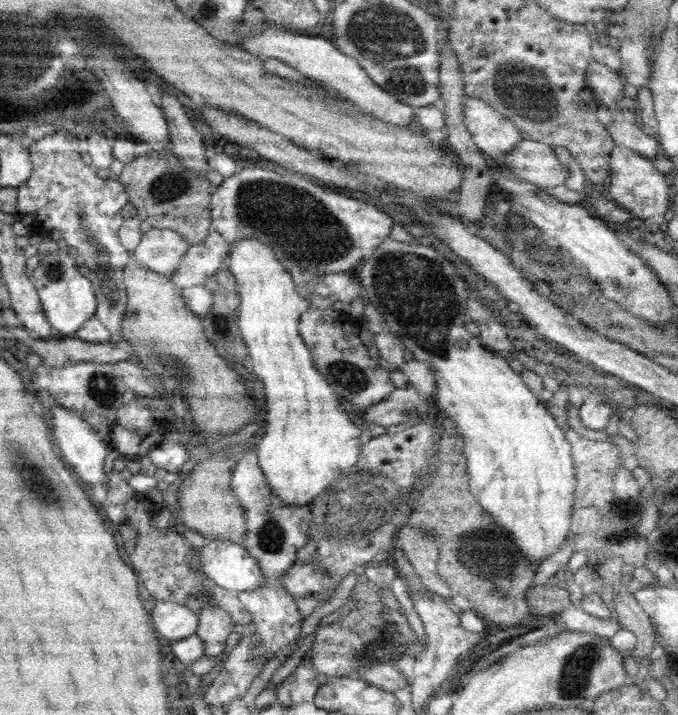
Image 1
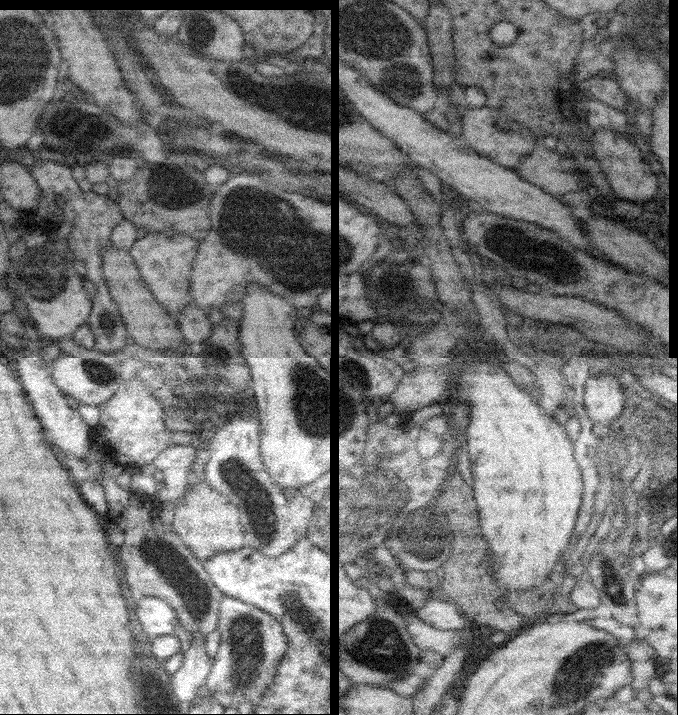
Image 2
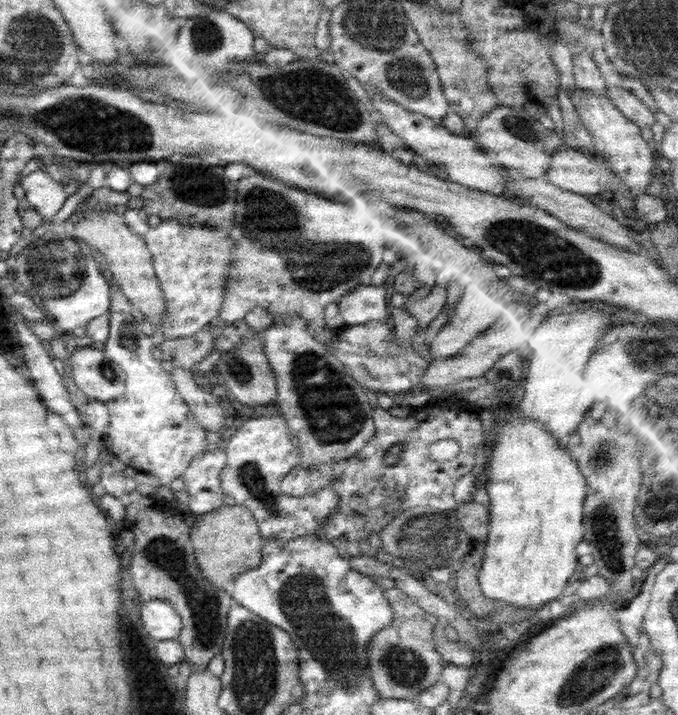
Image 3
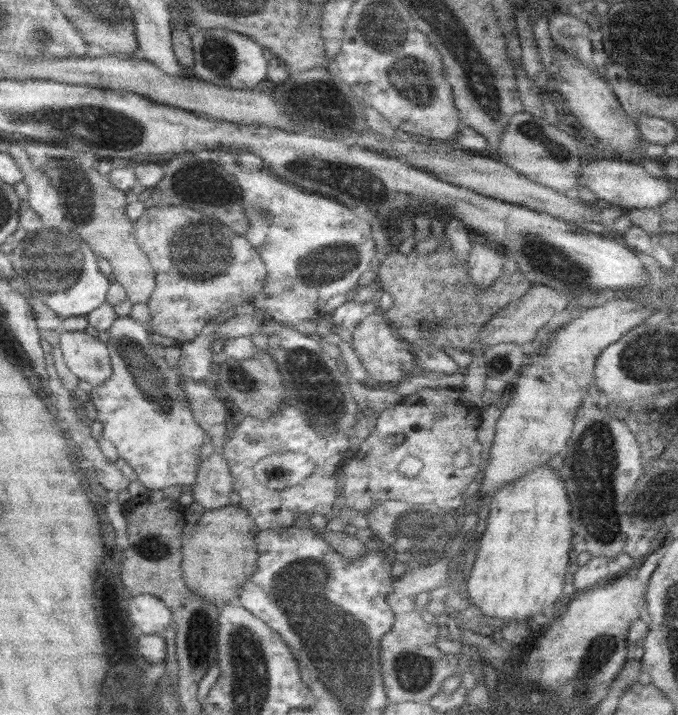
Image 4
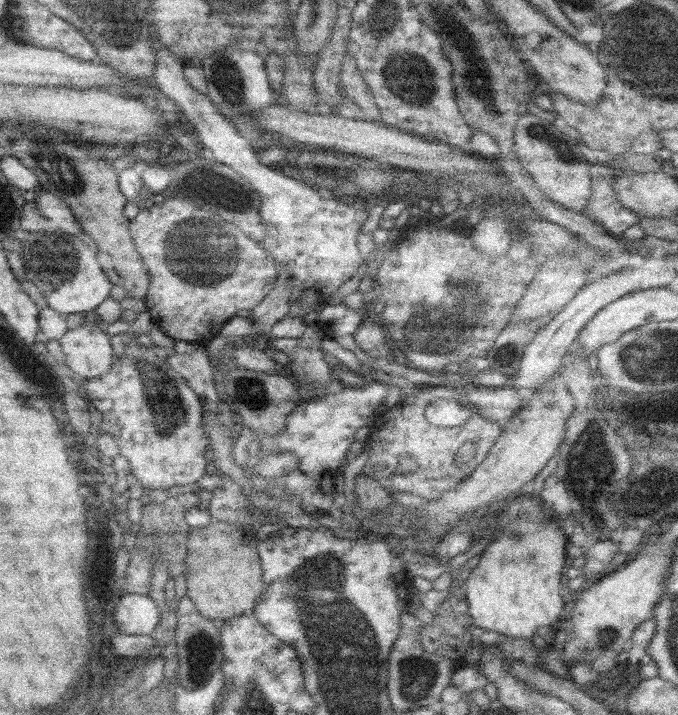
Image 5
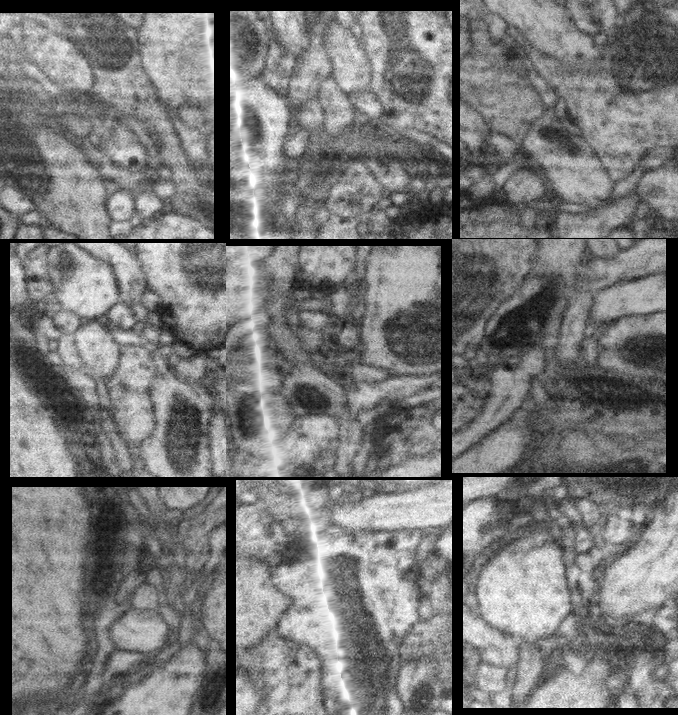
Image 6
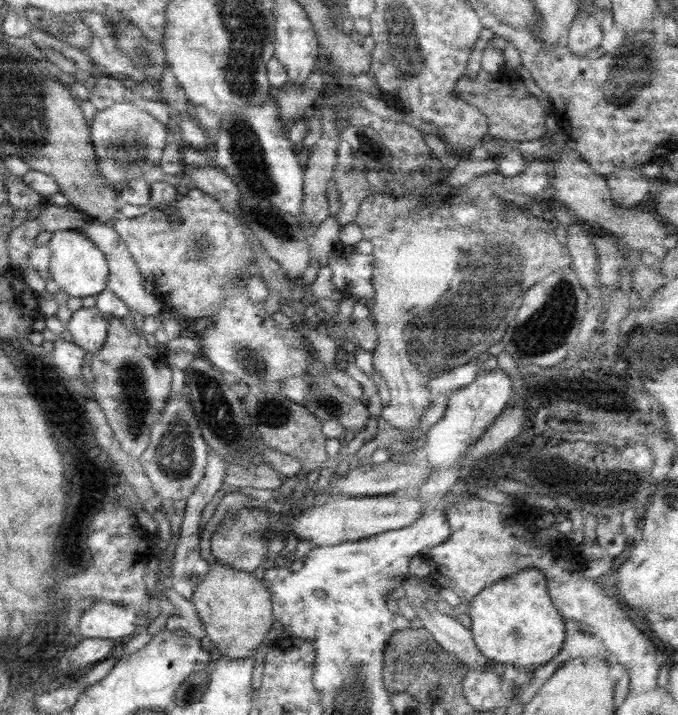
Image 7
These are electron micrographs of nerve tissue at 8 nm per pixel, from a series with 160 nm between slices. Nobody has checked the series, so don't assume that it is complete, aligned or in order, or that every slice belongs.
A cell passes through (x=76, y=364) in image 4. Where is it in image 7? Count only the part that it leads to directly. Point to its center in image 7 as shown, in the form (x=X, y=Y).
(x=88, y=328)

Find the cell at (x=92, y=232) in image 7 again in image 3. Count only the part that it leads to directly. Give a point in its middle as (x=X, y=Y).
(x=44, y=195)

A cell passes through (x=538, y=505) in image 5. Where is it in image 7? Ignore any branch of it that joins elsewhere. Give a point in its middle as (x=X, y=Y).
(x=512, y=622)

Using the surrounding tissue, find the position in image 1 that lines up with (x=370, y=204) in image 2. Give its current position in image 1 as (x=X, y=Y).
(x=379, y=204)

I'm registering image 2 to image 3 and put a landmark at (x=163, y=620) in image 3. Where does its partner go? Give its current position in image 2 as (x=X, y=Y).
(x=148, y=615)

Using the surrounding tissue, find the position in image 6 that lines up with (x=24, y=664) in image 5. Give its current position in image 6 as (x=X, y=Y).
(x=37, y=680)

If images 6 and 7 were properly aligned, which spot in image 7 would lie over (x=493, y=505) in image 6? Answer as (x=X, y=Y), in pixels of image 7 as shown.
(x=483, y=519)

